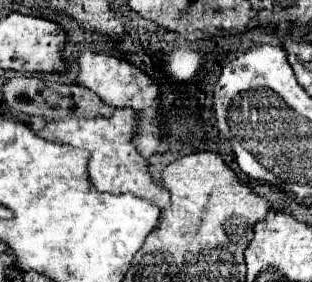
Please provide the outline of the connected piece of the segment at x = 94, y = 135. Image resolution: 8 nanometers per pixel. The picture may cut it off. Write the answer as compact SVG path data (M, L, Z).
M116 109L114 117L110 119L60 119L60 121L50 121L44 129L38 131L40 137L58 141L58 143L68 143L72 147L80 147L90 151L90 181L94 187L102 193L132 193L136 197L146 197L154 201L160 209L170 205L170 193L156 185L150 175L150 163L146 157L142 157L134 145L134 135L138 131L138 121L136 113L132 109Z

